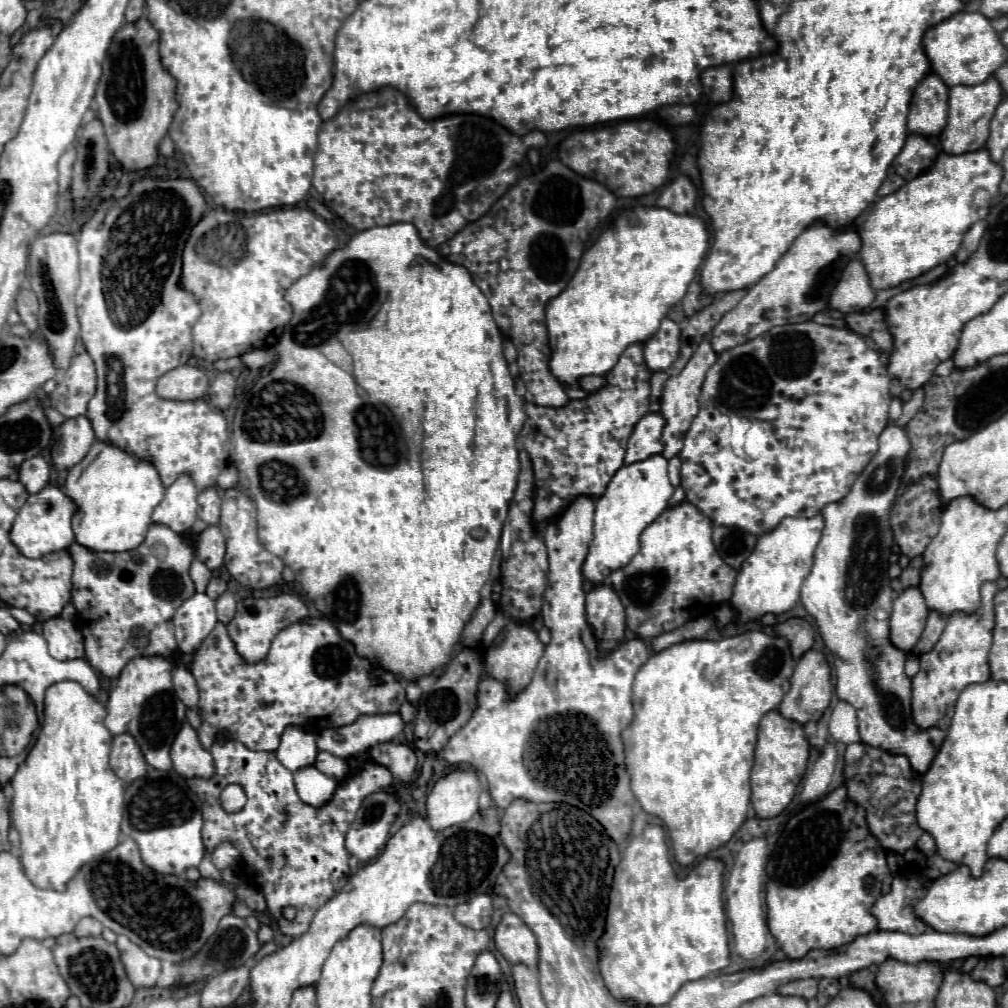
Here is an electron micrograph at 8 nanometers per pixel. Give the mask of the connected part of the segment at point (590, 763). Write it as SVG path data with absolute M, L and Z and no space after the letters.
M577 497L561 517L540 525L549 563L541 617L551 631L551 643L545 647L545 655L541 657L531 683L511 701L503 701L503 683L493 677L483 679L477 691L479 707L467 725L449 739L439 755L451 765L473 767L485 775L491 797L501 809L509 807L513 799L525 799L533 803L567 803L593 815L605 827L607 835L617 845L623 845L631 835L635 795L625 769L621 731L633 721L631 685L637 669L649 659L651 651L643 639L629 639L621 641L613 651L601 653L599 641L593 635L593 627L587 623L581 567L593 539L593 509L595 503L591 497Z

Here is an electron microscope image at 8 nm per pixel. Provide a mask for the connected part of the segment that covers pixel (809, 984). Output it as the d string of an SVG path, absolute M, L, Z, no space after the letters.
M801 979L801 981L791 981L779 989L781 995L797 995L811 999L819 991L819 979Z

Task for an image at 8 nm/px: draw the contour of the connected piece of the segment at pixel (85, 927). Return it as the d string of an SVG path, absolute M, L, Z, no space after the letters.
M93 917L81 919L81 921L77 923L77 927L75 927L77 937L99 937L101 931L103 931L103 925L101 925L97 919L93 919Z

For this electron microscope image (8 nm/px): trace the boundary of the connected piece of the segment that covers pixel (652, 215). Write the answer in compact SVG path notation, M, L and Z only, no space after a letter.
M633 207L623 211L613 227L603 231L593 247L589 247L573 279L561 295L557 295L545 307L551 361L549 367L561 383L579 387L579 379L585 375L605 375L621 353L639 341L647 341L661 325L667 311L679 303L689 283L695 279L697 267L709 249L709 231L701 217L679 215L665 207Z

